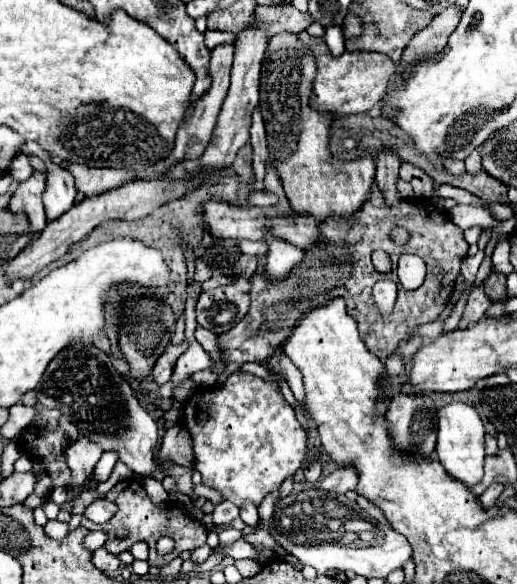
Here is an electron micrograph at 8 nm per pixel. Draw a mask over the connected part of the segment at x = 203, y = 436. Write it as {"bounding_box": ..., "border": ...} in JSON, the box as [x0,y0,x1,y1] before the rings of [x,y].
{"bounding_box":[180,372,308,506],"border":[[[234,372],[234,374],[230,374],[224,386],[216,386],[216,388],[206,390],[206,392],[204,392],[204,390],[196,390],[194,396],[192,396],[190,400],[186,400],[184,406],[182,406],[180,424],[186,426],[188,432],[190,432],[190,436],[192,436],[192,442],[194,442],[194,468],[198,468],[198,472],[202,474],[202,484],[206,484],[206,486],[218,490],[218,492],[222,494],[222,498],[230,500],[230,502],[236,504],[236,506],[242,506],[242,504],[246,504],[246,502],[252,502],[252,504],[260,506],[262,500],[264,500],[270,492],[278,490],[278,486],[280,486],[286,478],[294,476],[294,472],[300,468],[300,464],[302,464],[302,460],[304,460],[304,456],[306,456],[306,450],[308,450],[308,448],[306,448],[306,430],[304,430],[304,428],[300,426],[300,422],[296,420],[294,408],[284,400],[284,396],[280,394],[278,386],[276,386],[276,384],[270,384],[270,382],[262,380],[262,378],[258,378],[258,376],[254,376],[254,374],[248,374],[248,372]]]}

